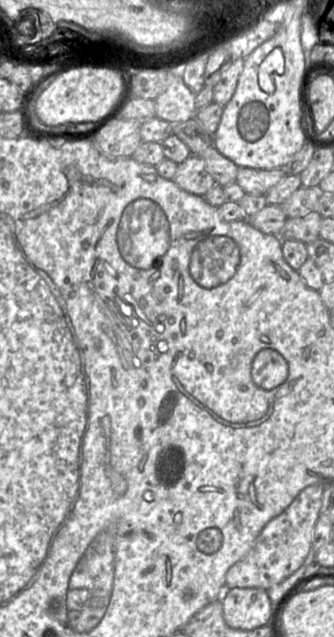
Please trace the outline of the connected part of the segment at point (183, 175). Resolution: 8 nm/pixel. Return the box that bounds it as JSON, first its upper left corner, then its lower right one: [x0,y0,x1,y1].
[173,154,216,196]

